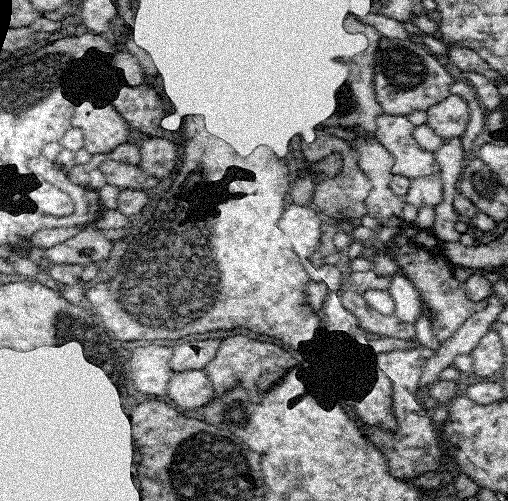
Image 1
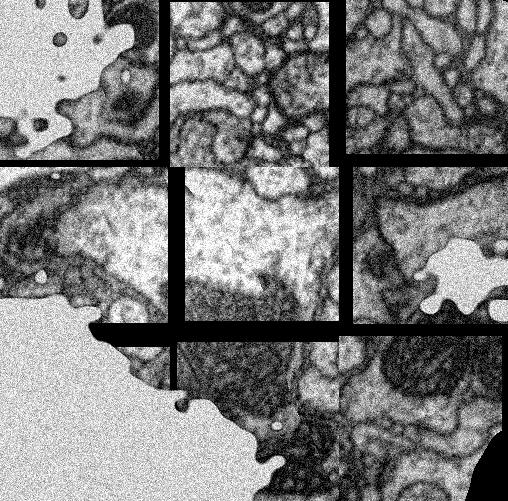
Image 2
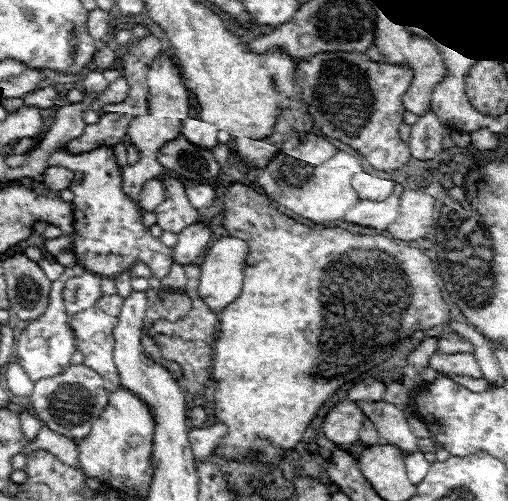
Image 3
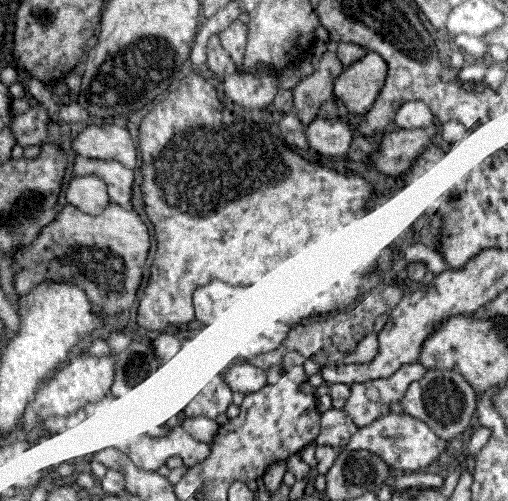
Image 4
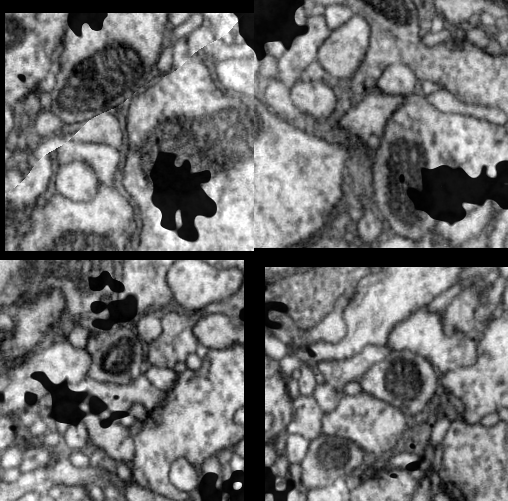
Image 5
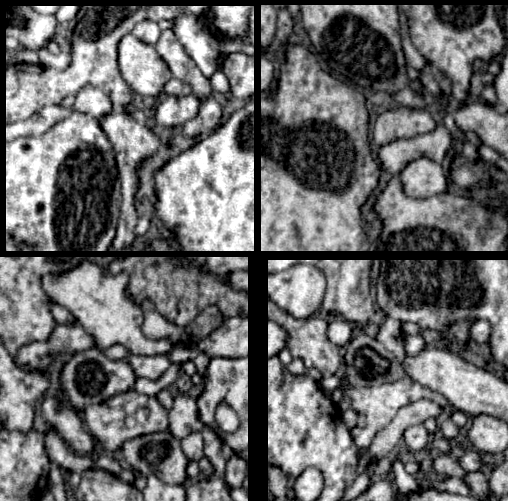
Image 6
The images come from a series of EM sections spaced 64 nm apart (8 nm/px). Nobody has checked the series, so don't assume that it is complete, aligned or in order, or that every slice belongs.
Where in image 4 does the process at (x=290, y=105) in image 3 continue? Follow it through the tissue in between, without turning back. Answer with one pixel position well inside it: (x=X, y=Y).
(x=52, y=319)

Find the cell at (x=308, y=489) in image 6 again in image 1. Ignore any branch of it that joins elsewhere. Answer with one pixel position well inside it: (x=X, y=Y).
(x=478, y=287)

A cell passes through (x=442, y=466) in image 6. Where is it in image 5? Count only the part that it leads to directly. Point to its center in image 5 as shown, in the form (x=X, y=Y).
(x=35, y=458)

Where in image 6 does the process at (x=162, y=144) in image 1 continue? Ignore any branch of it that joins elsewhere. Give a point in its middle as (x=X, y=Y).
(x=173, y=111)

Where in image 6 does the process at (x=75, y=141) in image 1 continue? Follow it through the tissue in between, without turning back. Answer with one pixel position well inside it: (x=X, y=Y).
(x=146, y=32)

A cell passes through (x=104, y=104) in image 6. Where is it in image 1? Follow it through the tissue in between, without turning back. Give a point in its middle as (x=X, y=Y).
(x=133, y=73)

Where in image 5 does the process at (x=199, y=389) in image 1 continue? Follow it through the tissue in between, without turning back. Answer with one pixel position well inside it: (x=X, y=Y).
(x=77, y=182)

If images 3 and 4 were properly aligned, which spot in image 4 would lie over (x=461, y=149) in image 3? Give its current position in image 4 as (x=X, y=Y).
(x=28, y=88)

